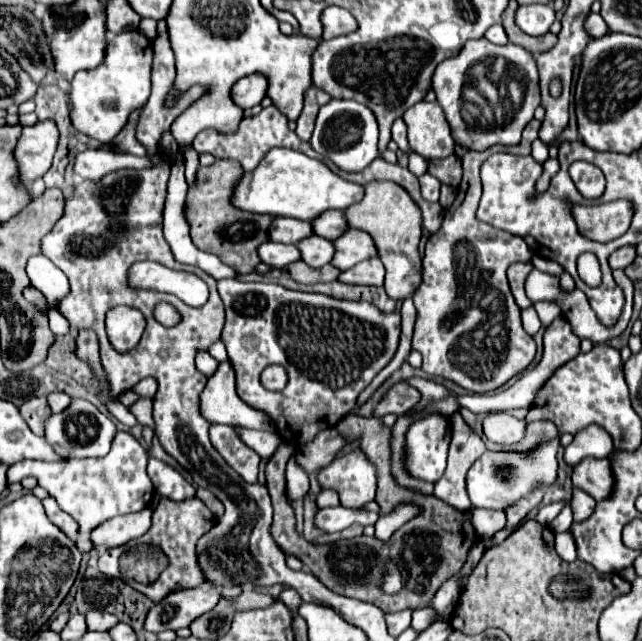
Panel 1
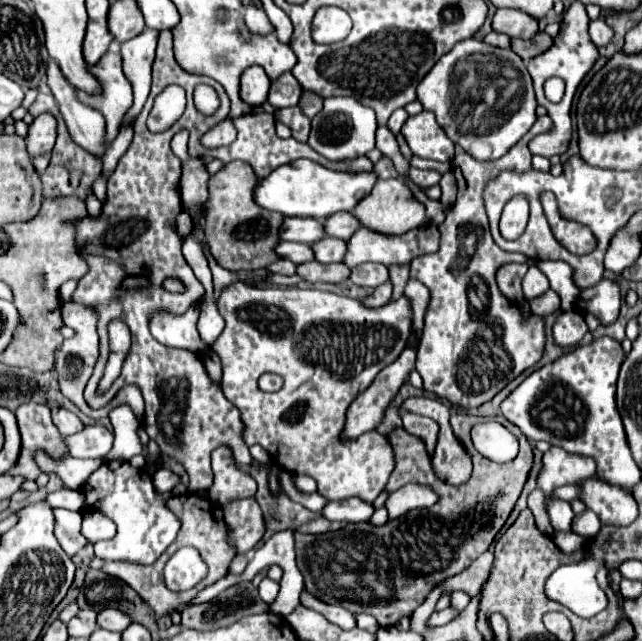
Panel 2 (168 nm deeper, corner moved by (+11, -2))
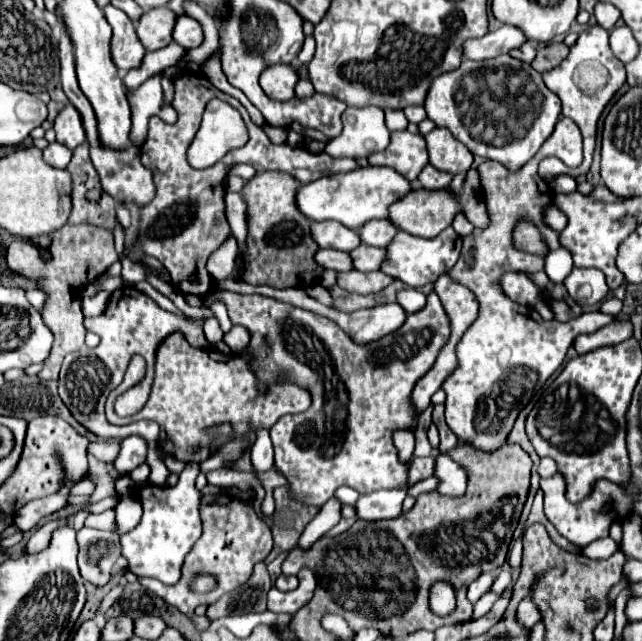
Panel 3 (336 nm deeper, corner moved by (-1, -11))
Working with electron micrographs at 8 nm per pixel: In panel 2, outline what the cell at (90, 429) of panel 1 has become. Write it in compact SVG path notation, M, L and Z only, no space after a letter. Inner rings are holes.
M102 424L86 426L80 434L68 436L66 446L74 458L106 458L112 448L114 434Z

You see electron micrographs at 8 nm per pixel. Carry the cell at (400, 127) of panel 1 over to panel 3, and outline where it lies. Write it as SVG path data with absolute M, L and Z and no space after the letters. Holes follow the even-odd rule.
M410 105L410 107L406 107L404 115L406 115L406 119L408 119L410 123L416 123L416 125L418 125L422 119L426 119L426 111L424 111L422 107L418 107L418 105Z

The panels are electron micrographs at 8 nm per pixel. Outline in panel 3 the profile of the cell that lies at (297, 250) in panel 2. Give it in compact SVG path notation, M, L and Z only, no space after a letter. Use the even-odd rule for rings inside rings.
M320 249L314 255L314 261L320 267L324 267L324 269L334 269L334 271L348 271L348 269L352 269L352 261L350 261L348 253L336 251L336 249Z

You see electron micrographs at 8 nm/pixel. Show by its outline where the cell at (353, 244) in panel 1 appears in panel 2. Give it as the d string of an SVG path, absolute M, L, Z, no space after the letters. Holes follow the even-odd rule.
M424 222L422 226L408 230L406 234L400 234L400 236L386 236L386 234L368 230L368 228L360 228L348 240L348 254L344 258L344 264L348 264L350 268L360 266L364 262L380 262L384 266L392 266L392 264L404 266L404 264L410 264L412 258L416 258L416 256L436 252L438 246L440 246L440 232L438 232L438 226L434 222Z

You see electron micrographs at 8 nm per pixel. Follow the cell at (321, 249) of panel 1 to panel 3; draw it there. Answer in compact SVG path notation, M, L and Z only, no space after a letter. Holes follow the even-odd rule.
M360 245L350 253L350 259L358 271L378 271L380 263L384 261L384 249Z

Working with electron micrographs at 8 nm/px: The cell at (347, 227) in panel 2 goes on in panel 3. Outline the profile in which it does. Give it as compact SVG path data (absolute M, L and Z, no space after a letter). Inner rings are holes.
M386 219L382 221L368 221L364 223L364 227L360 227L358 237L364 245L372 245L372 247L386 247L388 239L392 239L392 235L398 233L396 227L392 227L392 223L388 223Z

